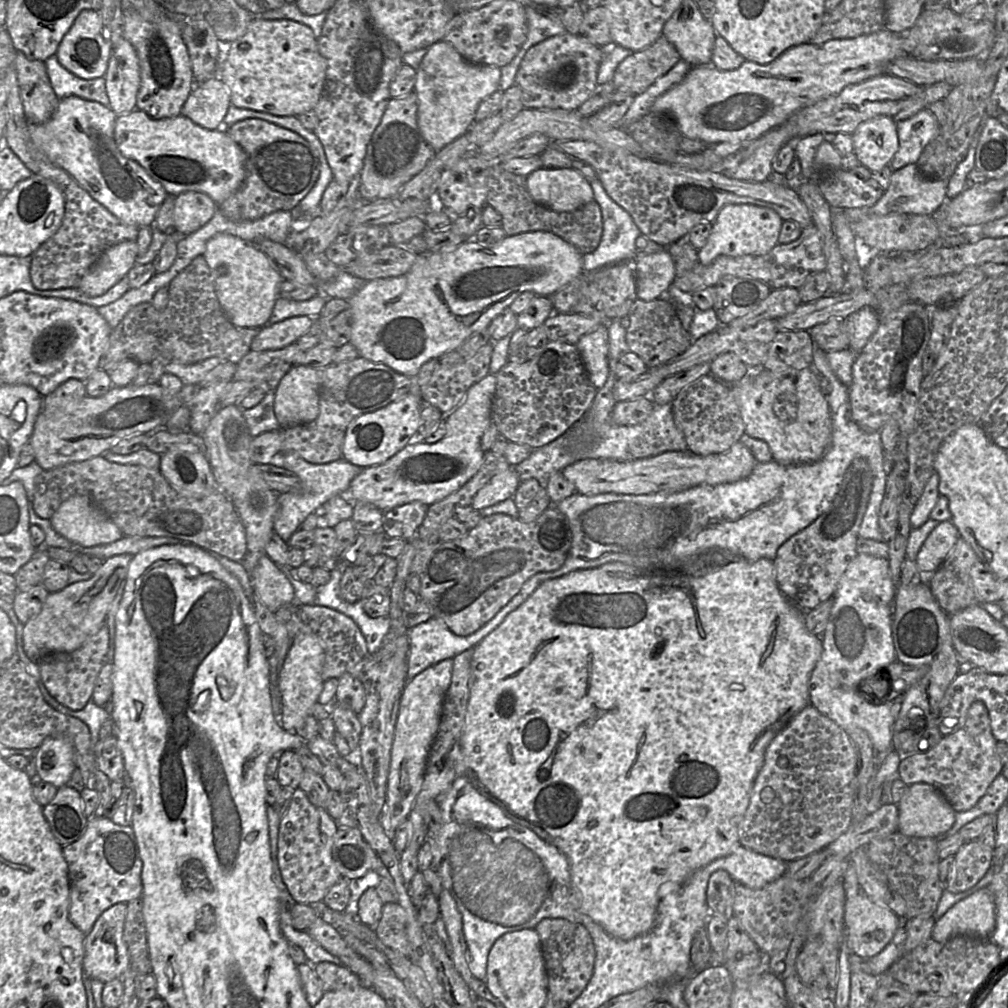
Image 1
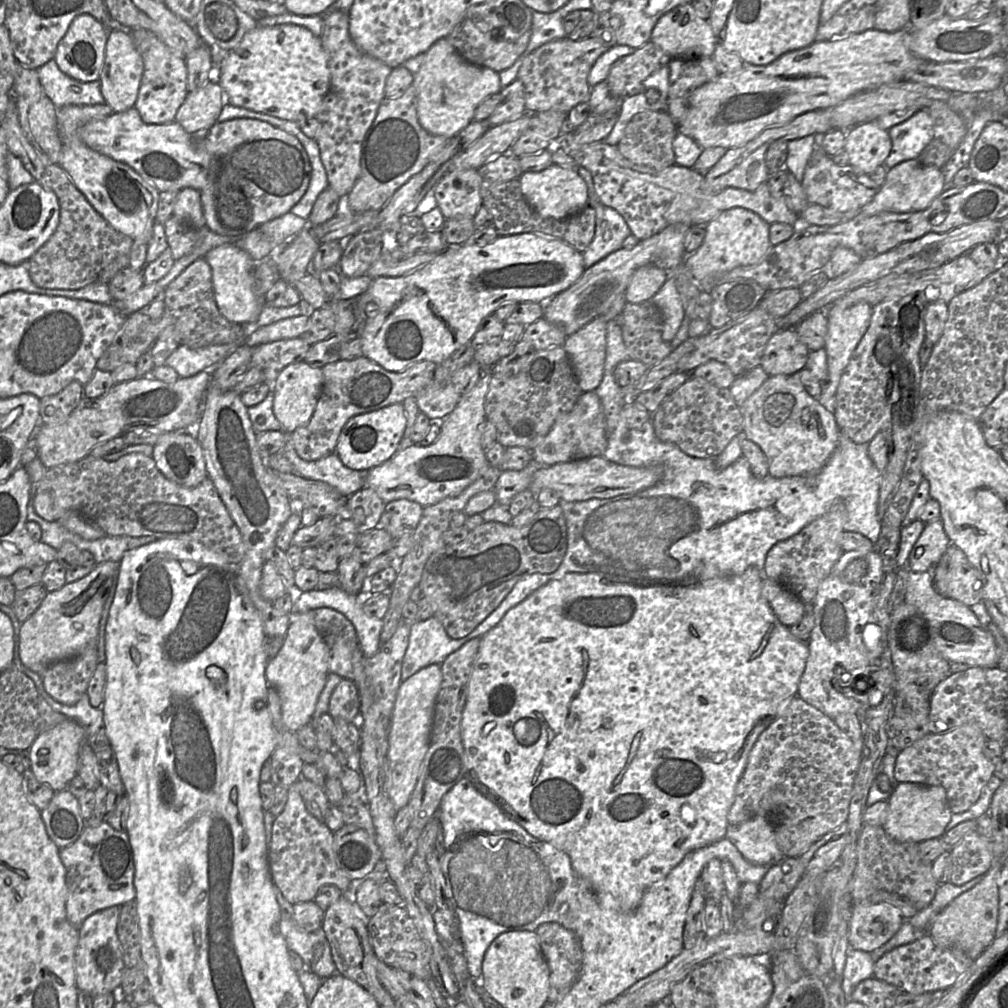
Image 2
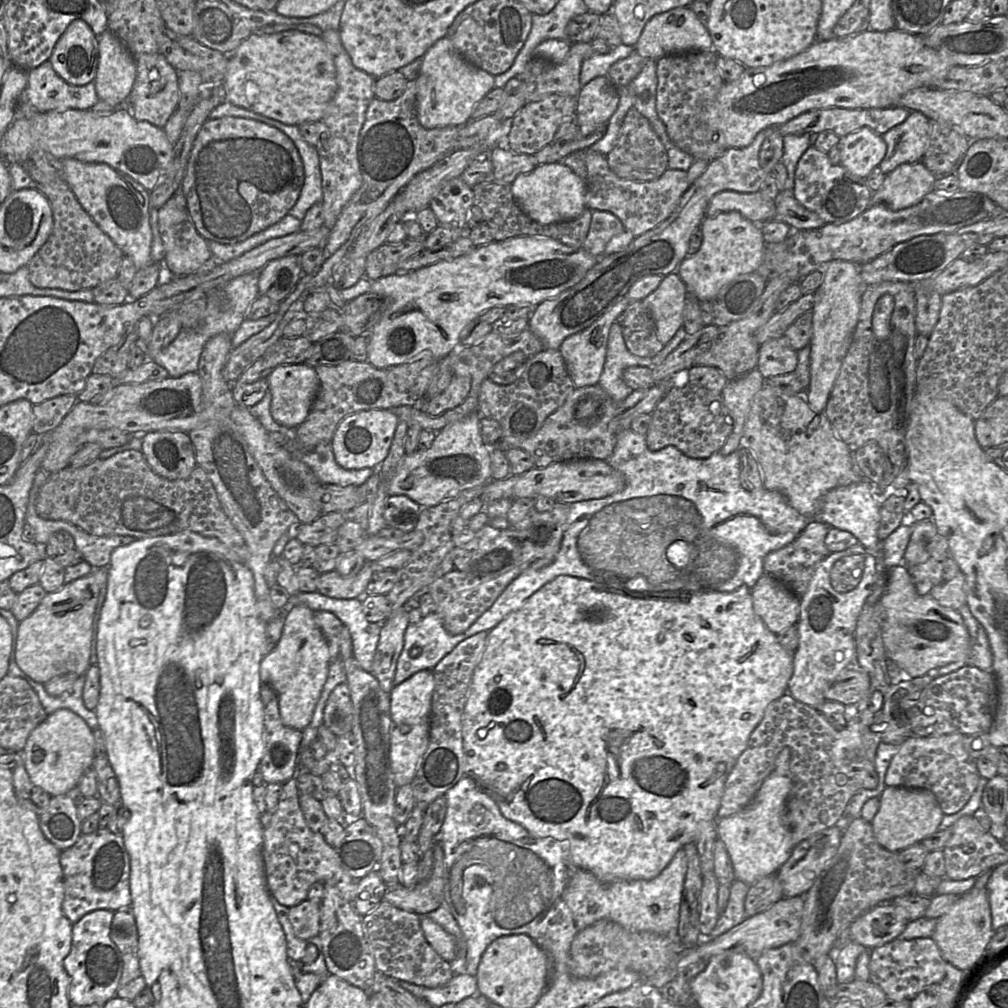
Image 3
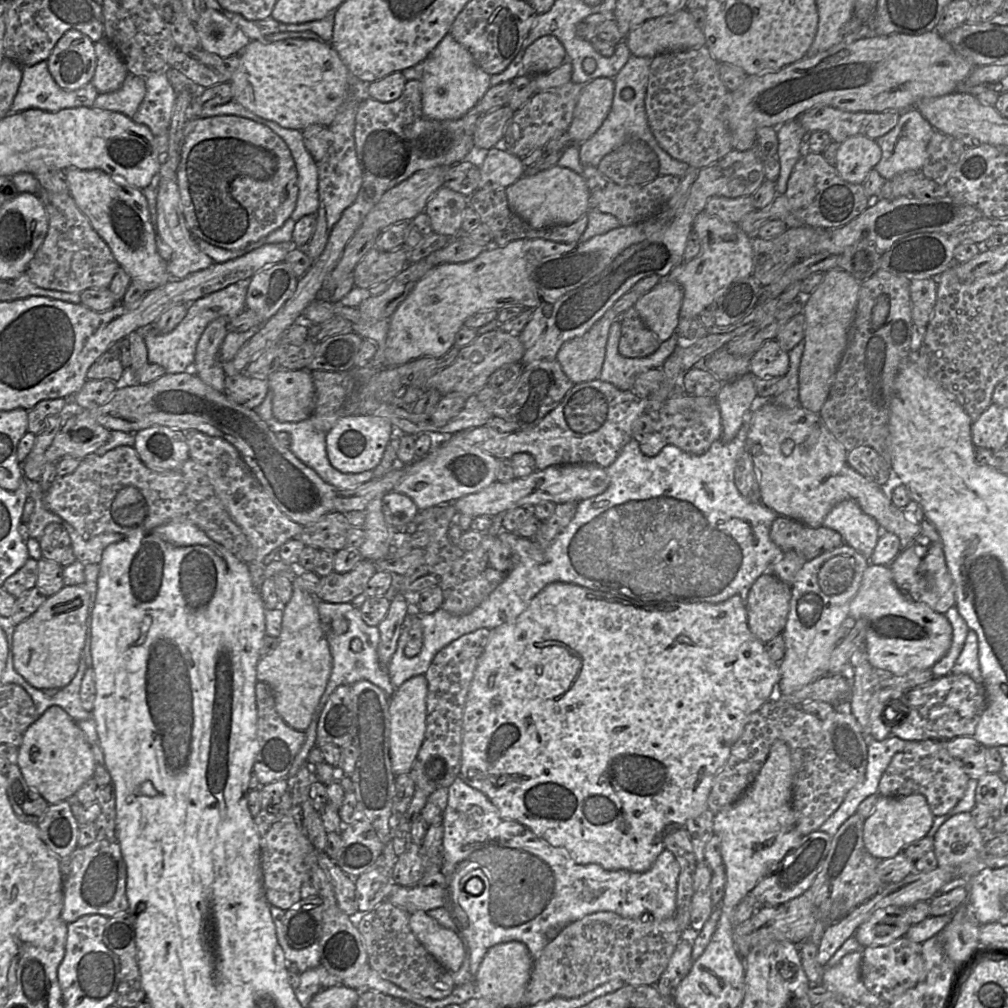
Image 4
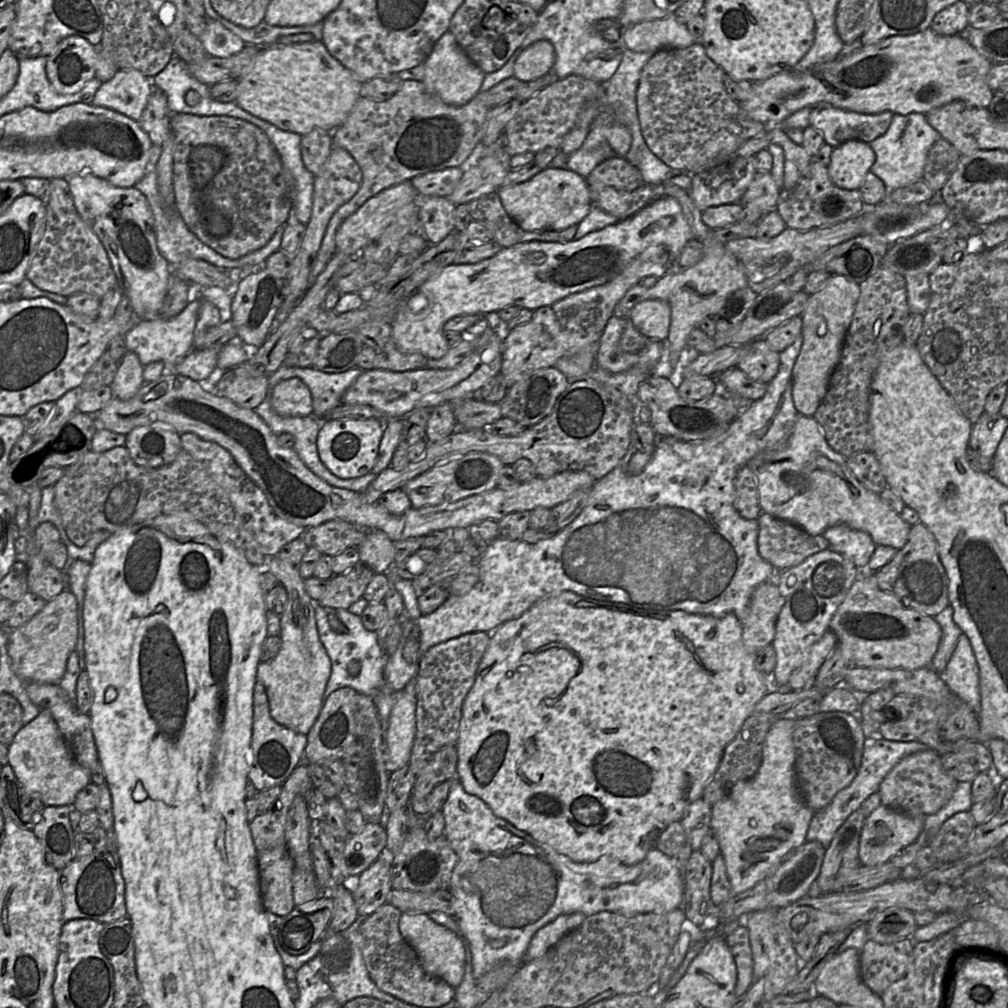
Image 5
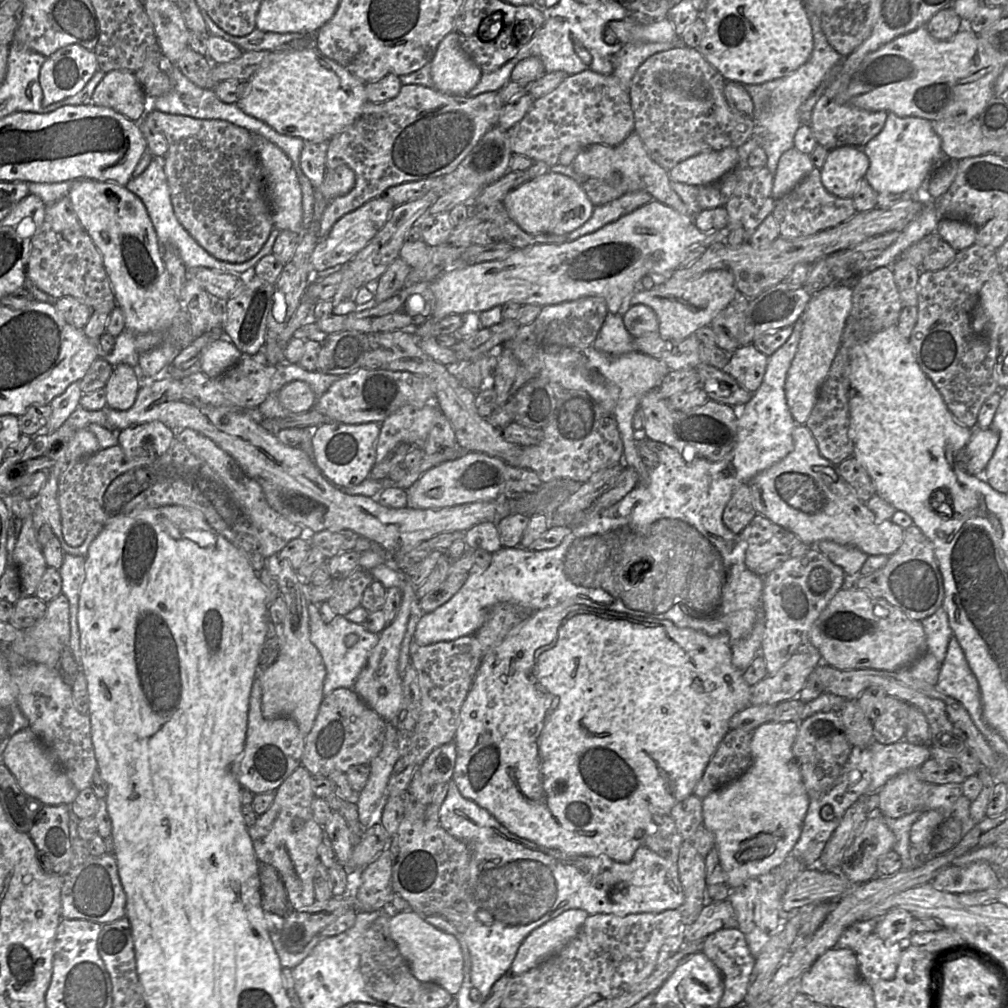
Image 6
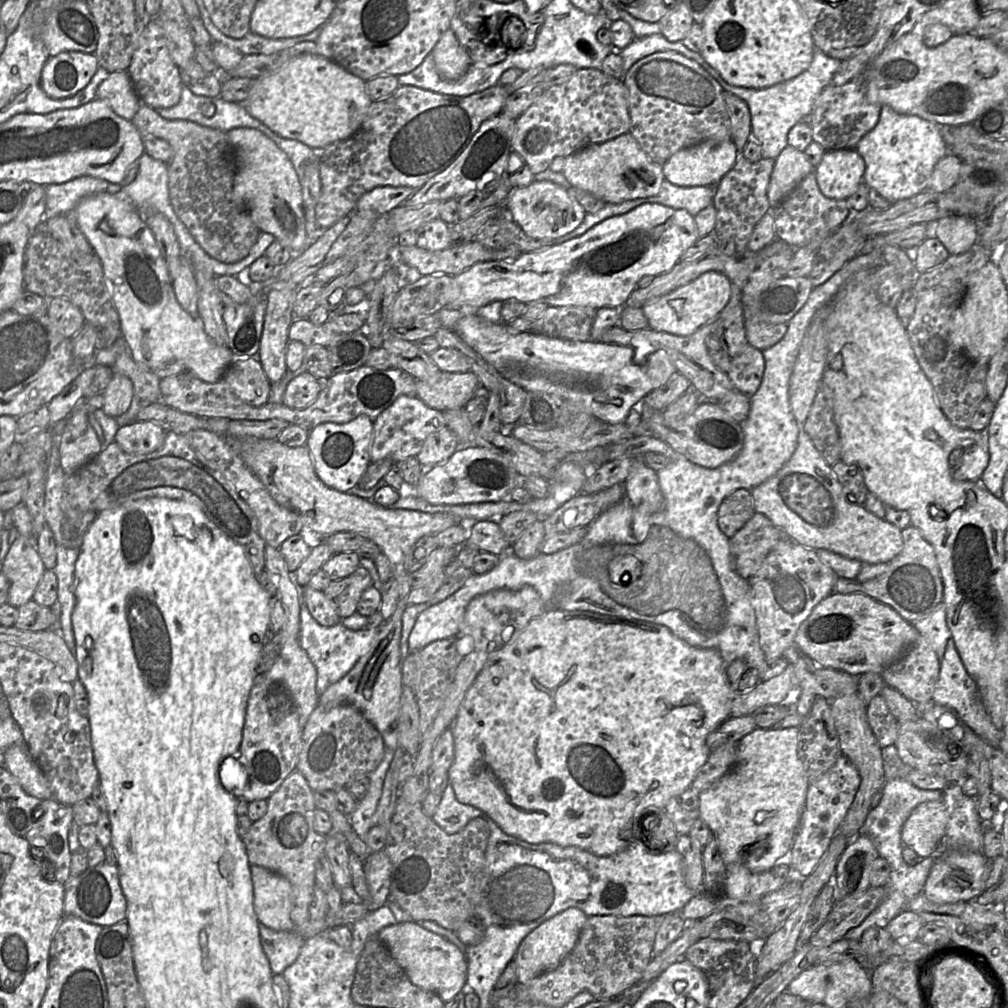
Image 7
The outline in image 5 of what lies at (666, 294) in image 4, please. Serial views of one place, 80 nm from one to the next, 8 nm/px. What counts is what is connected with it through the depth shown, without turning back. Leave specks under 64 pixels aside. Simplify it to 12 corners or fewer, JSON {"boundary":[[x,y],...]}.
{"boundary":[[644,300],[628,318],[650,340],[665,341],[671,307]]}

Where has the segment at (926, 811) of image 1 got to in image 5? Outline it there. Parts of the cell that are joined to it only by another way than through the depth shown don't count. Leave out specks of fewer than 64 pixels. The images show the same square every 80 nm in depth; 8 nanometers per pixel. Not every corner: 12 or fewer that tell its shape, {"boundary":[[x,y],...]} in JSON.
{"boundary":[[880,804],[863,823],[861,866],[916,842],[924,817]]}

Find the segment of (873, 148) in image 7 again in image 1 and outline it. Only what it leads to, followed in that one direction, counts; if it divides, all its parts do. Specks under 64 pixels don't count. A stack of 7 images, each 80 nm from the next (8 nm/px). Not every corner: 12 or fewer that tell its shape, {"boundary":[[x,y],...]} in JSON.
{"boundary":[[928,109],[898,122],[892,171],[916,164],[940,125]]}

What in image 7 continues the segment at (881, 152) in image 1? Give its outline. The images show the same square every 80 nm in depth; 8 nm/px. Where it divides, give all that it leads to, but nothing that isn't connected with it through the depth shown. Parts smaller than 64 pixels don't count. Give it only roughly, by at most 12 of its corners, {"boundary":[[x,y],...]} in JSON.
{"boundary":[[856,148],[825,152],[814,173],[824,196],[845,200],[862,183]]}

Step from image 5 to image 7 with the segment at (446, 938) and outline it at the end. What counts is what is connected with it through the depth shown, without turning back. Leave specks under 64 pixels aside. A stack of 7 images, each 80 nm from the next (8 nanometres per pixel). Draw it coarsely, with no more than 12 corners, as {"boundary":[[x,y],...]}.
{"boundary":[[418,922],[377,935],[411,982],[445,1003],[465,955]]}

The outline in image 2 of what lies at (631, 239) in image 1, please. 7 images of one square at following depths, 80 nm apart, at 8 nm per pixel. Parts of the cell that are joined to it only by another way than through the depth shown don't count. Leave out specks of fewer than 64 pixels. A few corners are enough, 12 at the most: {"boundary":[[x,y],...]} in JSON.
{"boundary":[[583,167],[595,234],[582,252],[585,269],[623,248],[631,231],[624,218],[600,203]]}

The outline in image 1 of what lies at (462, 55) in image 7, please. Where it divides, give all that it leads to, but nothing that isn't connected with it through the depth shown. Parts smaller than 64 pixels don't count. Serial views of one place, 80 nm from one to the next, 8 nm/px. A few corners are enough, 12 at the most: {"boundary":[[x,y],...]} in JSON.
{"boundary":[[447,41],[417,69],[417,125],[437,152],[499,91],[501,68]]}

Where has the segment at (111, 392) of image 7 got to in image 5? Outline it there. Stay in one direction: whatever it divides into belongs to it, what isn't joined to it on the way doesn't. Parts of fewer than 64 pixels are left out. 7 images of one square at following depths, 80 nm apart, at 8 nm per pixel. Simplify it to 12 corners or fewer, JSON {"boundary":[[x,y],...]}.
{"boundary":[[127,351],[110,384],[113,396],[132,398],[145,383],[137,354]]}

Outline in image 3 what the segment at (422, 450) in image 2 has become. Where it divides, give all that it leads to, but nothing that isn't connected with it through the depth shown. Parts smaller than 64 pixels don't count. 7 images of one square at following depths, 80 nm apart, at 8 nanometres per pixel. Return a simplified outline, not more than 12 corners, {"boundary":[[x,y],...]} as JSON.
{"boundary":[[479,412],[406,454],[388,495],[432,507],[491,480]]}

